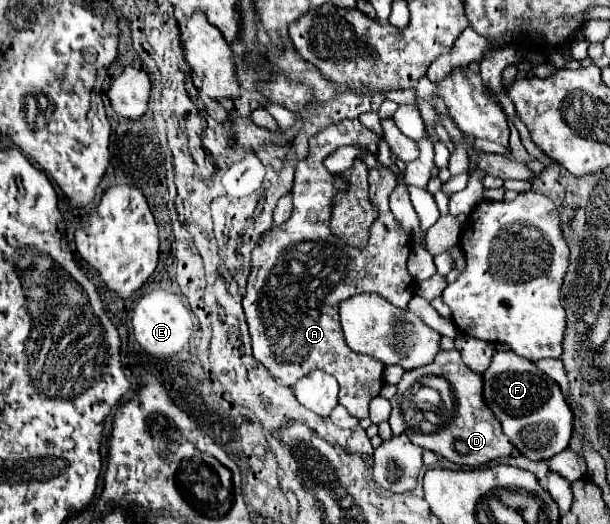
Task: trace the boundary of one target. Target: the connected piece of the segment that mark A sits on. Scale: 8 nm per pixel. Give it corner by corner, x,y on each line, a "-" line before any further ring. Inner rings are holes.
358,120
332,124
310,138
310,156
296,166
294,186
290,192
294,200
292,216
284,224
264,232
260,242
256,242
242,306
250,328
254,356
270,370
276,382
282,386
294,386
294,382
308,372
324,370
340,384
338,404
348,408
352,416
366,418
370,400
382,390
384,364
372,356
354,352
346,344
338,306
342,300
366,292
382,294
384,300
404,310
408,300
414,296
416,282
406,270
410,238
400,230
388,208
388,196
396,186
396,176
392,172
370,172
370,202
376,206
378,218
372,222
370,240
362,250
346,246
328,230
332,196
336,190
344,188
344,182
336,178
336,174
330,174
322,166
322,160
336,148
356,142
376,154
378,136
366,130
-
280,322
286,322
286,326
280,326

